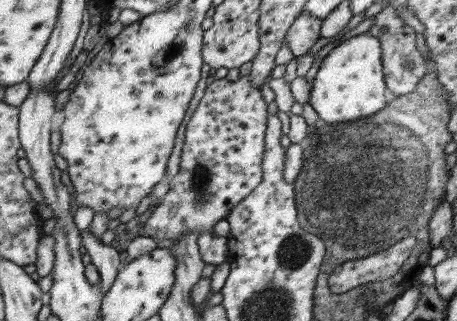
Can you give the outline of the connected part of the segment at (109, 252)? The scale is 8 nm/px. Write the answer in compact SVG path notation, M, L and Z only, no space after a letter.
M87 228L81 232L81 243L91 256L91 263L100 273L99 288L106 295L118 275L118 266L120 266L120 252L112 245L104 245L101 238L96 238Z

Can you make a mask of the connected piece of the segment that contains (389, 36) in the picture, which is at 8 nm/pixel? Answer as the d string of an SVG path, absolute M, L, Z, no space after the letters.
M386 7L386 9L374 16L376 16L376 23L366 33L380 39L382 47L381 59L387 89L392 97L411 93L429 72L426 59L422 56L422 52L418 50L418 44L416 44L417 32L409 25L406 25L404 19L398 17L394 7Z

